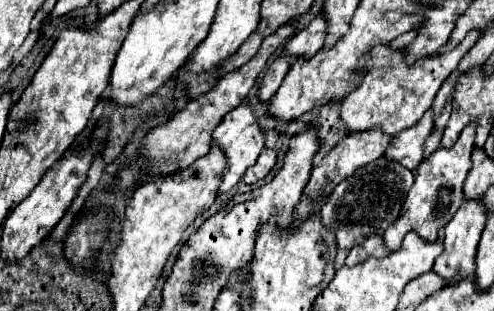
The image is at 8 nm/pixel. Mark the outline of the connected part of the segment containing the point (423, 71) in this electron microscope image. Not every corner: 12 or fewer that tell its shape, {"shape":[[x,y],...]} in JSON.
{"shape":[[388,44],[342,100],[350,132],[414,126],[476,44],[406,66]]}

